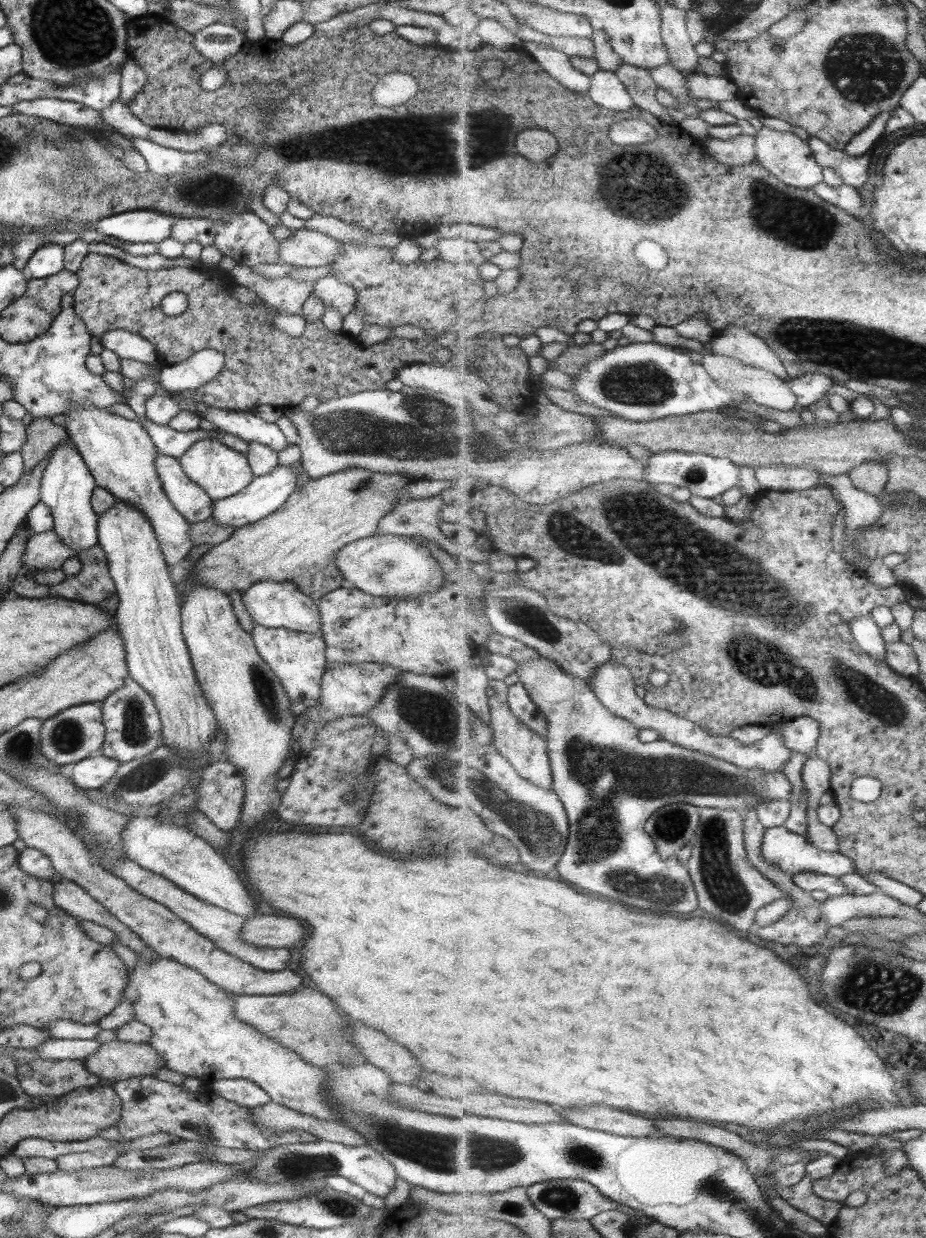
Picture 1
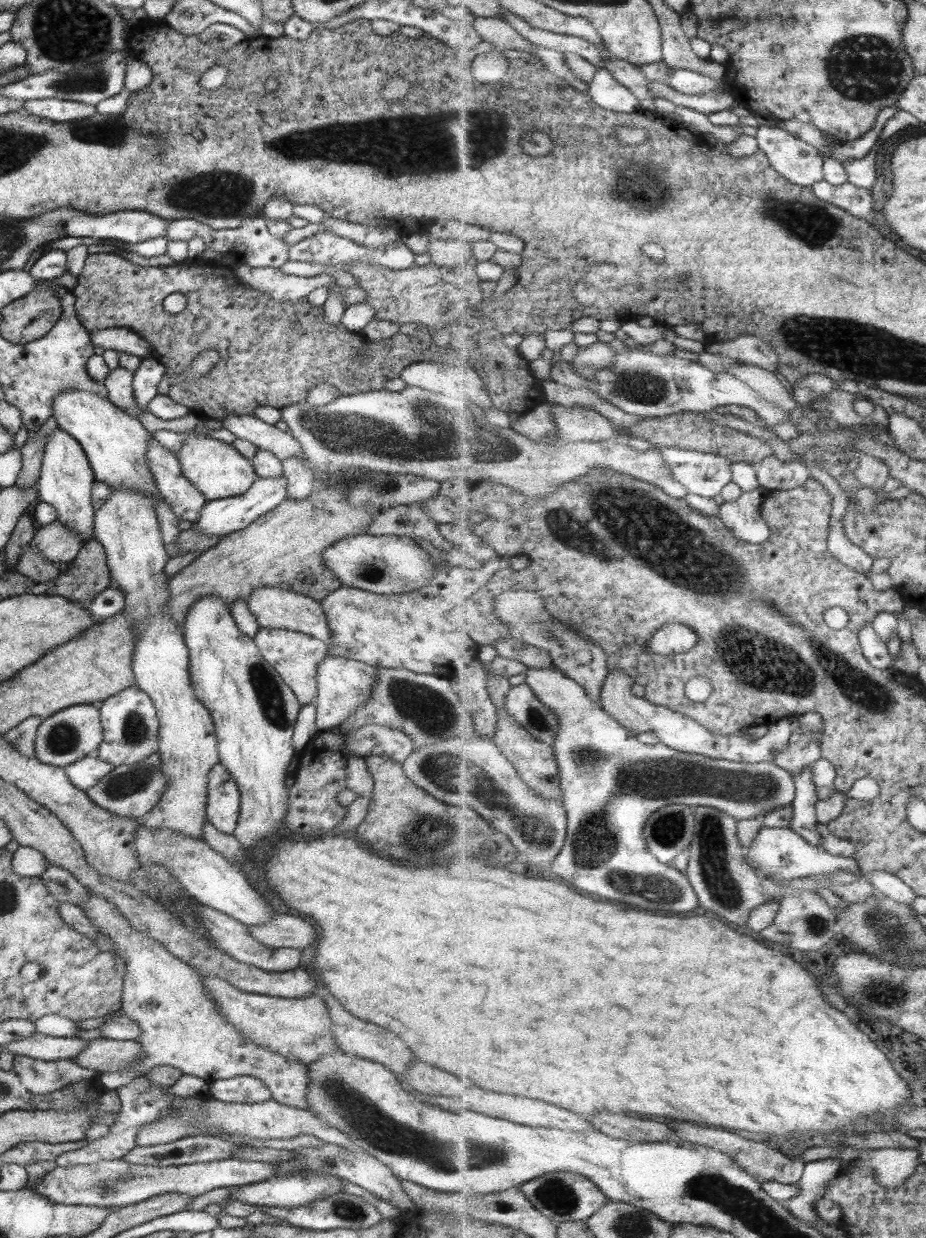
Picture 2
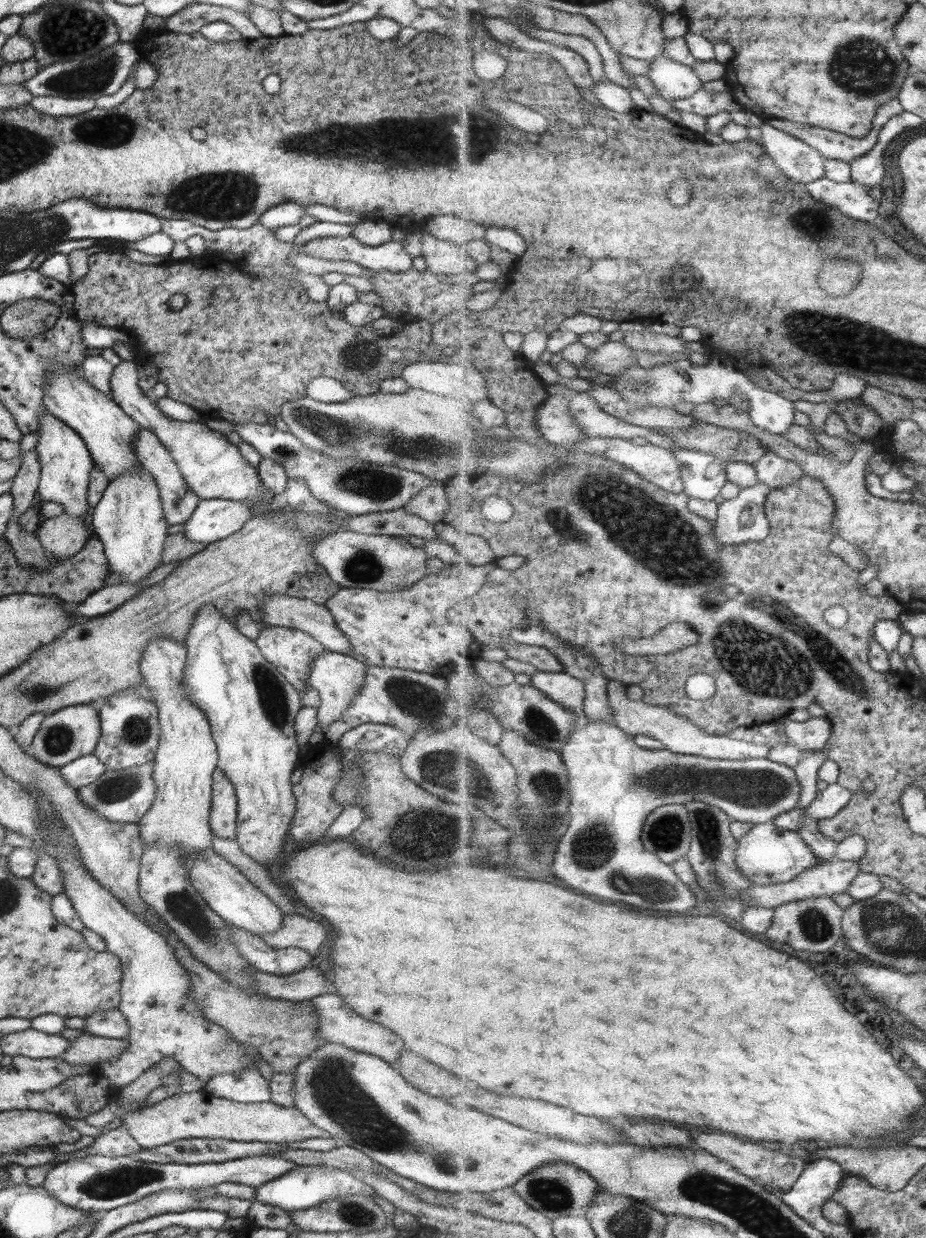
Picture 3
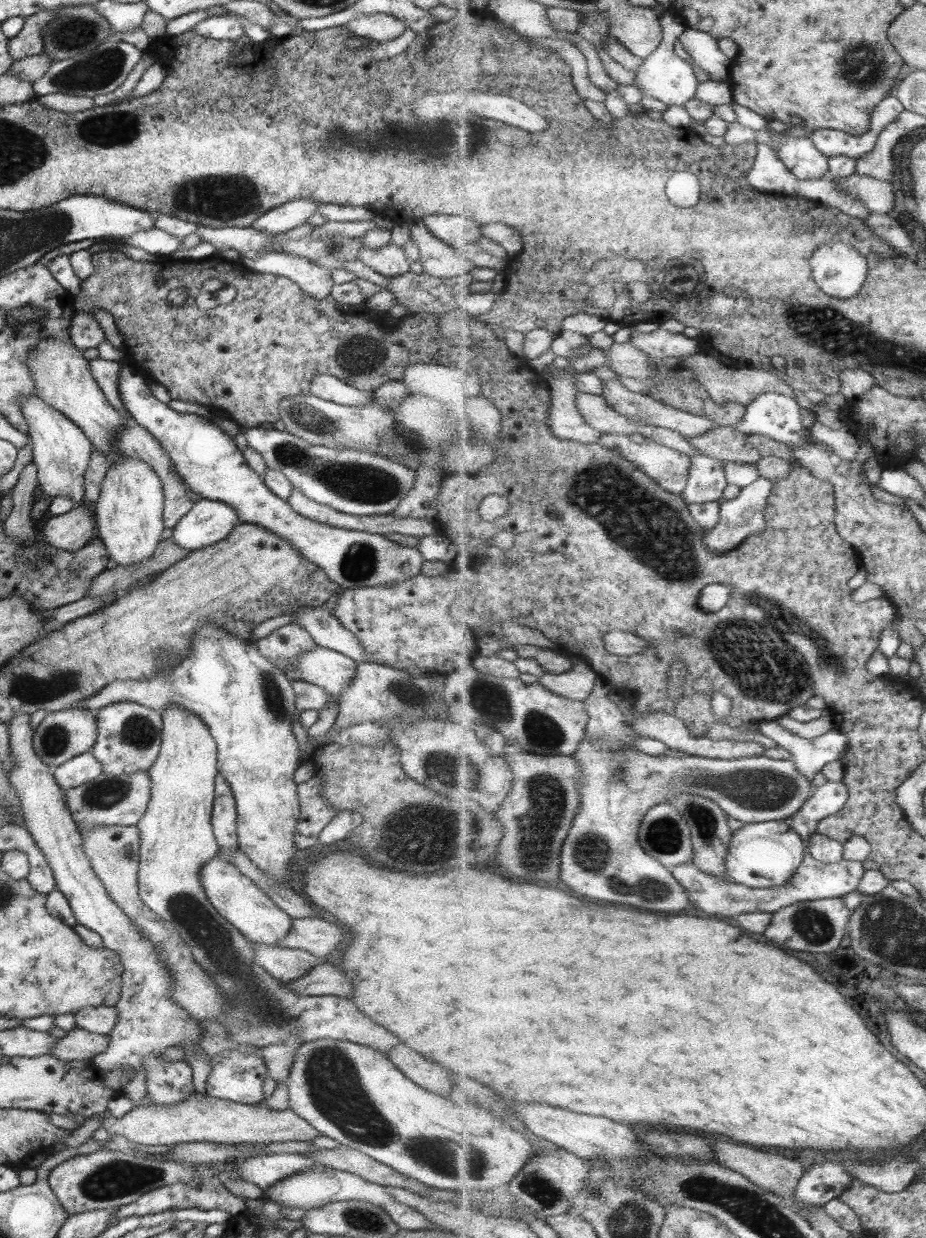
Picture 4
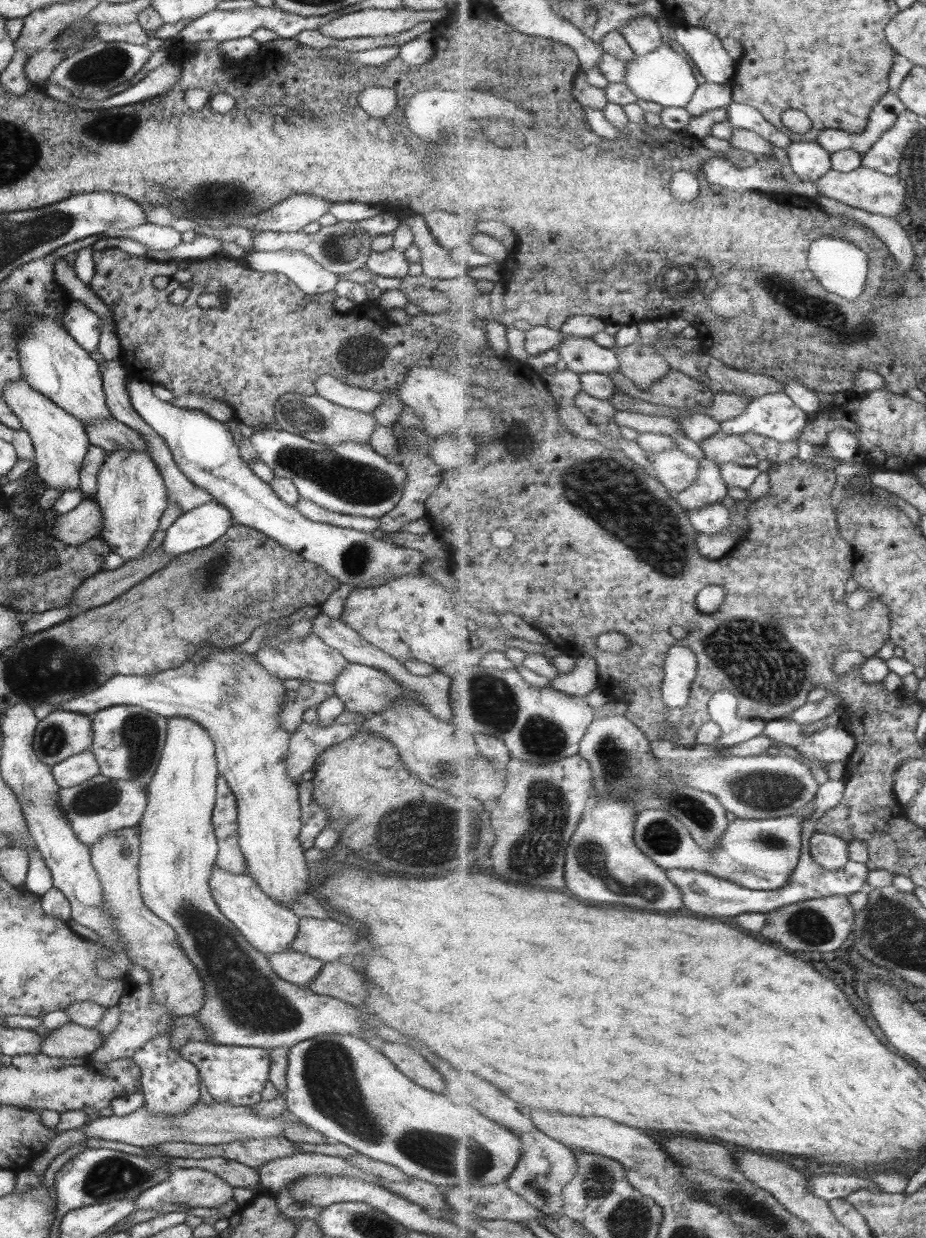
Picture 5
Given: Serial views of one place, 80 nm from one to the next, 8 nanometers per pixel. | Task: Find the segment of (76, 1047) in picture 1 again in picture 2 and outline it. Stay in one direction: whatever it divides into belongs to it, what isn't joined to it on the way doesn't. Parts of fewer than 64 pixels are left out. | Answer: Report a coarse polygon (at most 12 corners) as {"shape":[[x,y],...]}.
{"shape":[[34,1032],[3,1050],[35,1060],[69,1060],[87,1041]]}

